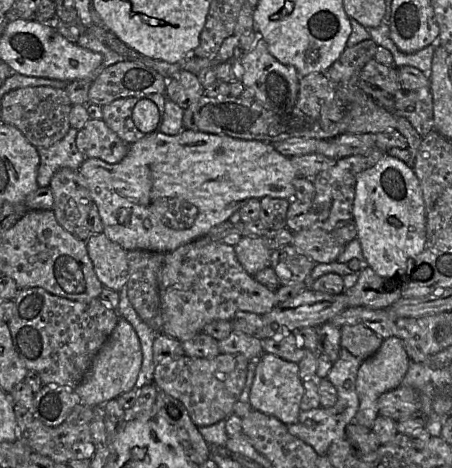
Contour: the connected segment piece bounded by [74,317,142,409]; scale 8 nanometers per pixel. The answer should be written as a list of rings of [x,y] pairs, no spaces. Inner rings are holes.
[[[119,317],[110,337],[94,356],[81,382],[74,388],[80,397],[80,404],[101,409],[107,401],[133,388],[137,389],[135,385],[141,364],[142,351],[137,333],[126,319]]]

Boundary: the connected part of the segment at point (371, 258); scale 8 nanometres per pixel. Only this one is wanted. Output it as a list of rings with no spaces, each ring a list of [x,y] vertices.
[[[385,154],[373,167],[362,172],[355,188],[353,220],[365,266],[383,278],[406,270],[426,249],[426,208],[413,168]]]

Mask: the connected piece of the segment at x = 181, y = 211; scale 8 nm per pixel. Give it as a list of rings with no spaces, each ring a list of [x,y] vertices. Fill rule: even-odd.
[[[183,129],[176,135],[157,132],[131,144],[127,155],[115,164],[86,158],[78,171],[98,208],[103,233],[110,240],[126,251],[141,249],[167,253],[206,236],[214,226],[227,221],[251,198],[292,200],[295,195],[293,181],[299,175],[290,158],[278,153],[269,143]]]

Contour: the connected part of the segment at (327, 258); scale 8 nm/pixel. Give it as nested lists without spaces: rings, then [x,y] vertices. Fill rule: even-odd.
[[[321,229],[294,233],[292,245],[316,264],[336,262],[345,247],[330,232]]]

